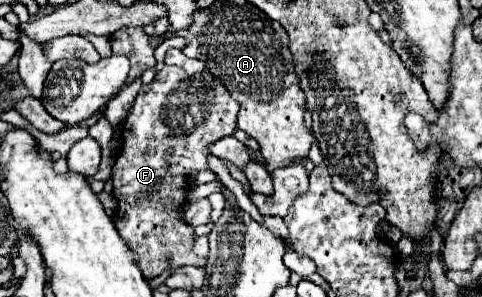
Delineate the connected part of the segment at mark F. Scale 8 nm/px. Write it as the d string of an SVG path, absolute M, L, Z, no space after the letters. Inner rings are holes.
M164 65L156 73L152 85L138 93L122 125L122 147L112 169L114 197L118 199L116 229L136 253L136 265L146 279L158 277L172 265L206 265L206 259L190 251L194 229L180 217L180 209L186 203L186 181L192 171L208 169L208 143L232 135L236 129L240 107L226 87L218 95L200 93L196 99L186 93L188 87L190 79L180 67Z

